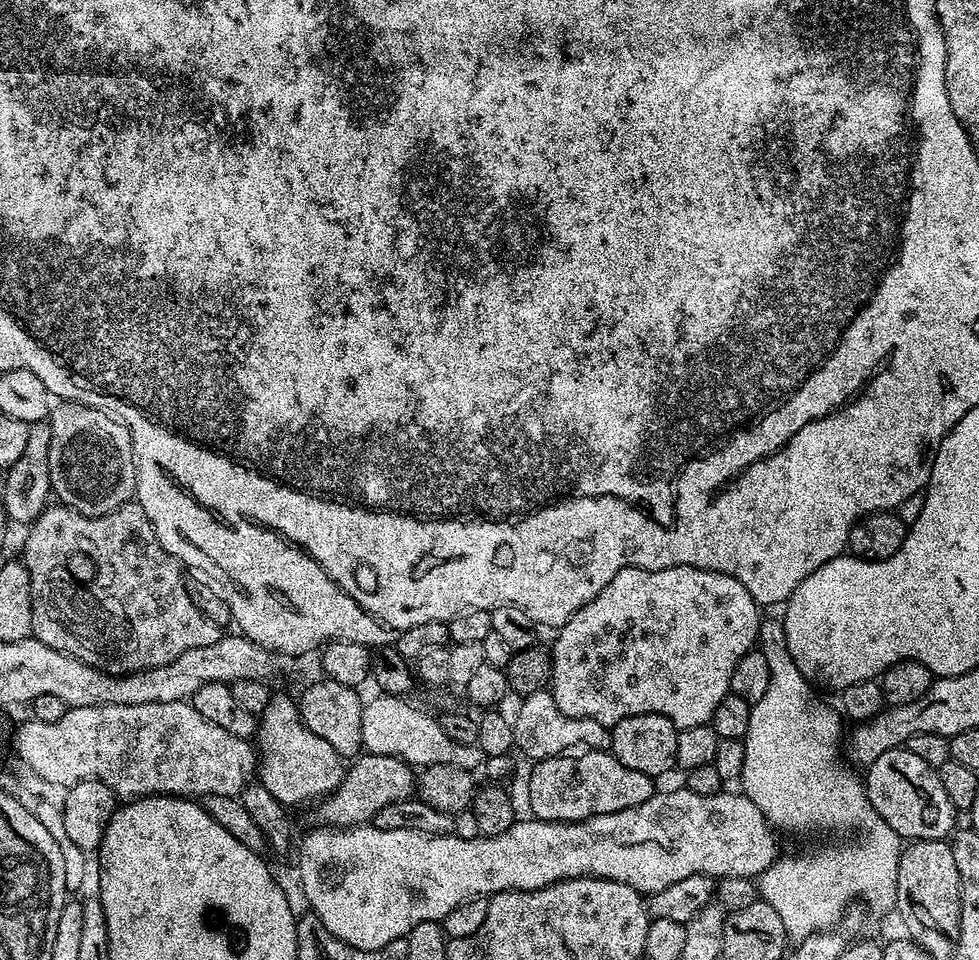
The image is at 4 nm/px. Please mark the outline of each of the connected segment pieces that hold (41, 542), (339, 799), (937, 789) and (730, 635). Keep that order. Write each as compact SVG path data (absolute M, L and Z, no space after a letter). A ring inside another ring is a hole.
M126 503L118 510L114 510L105 516L87 516L86 514L78 514L73 508L49 506L31 524L27 532L28 537L24 540L22 563L30 574L32 636L46 646L50 646L62 654L70 654L74 658L94 666L99 672L108 672L111 676L125 676L128 672L141 672L147 668L166 666L170 662L174 662L174 658L178 658L178 654L186 654L186 650L194 650L198 646L210 646L210 642L220 640L221 625L210 622L210 618L206 618L206 614L202 614L202 610L198 610L198 606L194 606L194 602L190 602L185 569L180 561L175 560L158 542L158 538L154 534L154 526L150 526L140 504Z
M364 754L353 764L356 765L345 771L344 780L336 790L319 801L321 825L358 828L371 822L382 806L390 806L396 800L407 800L413 795L414 772L404 760Z
M908 747L891 748L886 750L886 754L878 754L876 761L867 765L866 772L868 772L868 776L866 775L868 797L874 810L878 810L886 826L890 826L890 830L897 832L905 841L948 840L953 835L957 827L955 824L958 809L950 802L945 788L942 787L939 771L922 762L922 758L910 754Z
M670 566L653 572L641 568L623 568L621 572L614 574L614 578L610 578L610 582L606 582L606 586L593 600L586 602L586 606L582 606L582 610L574 613L555 633L556 641L551 641L550 644L552 649L550 691L554 702L558 710L562 710L562 714L570 718L594 718L594 722L602 722L609 726L622 722L622 718L627 716L647 712L665 716L677 730L709 723L714 710L718 710L718 702L722 702L722 698L730 695L728 687L730 674L734 674L734 666L738 666L740 659L753 651L757 643L762 619L759 610L761 611L758 602L750 594L750 590L746 590L746 586L738 582L738 578L730 578L730 574L711 572L694 566Z

